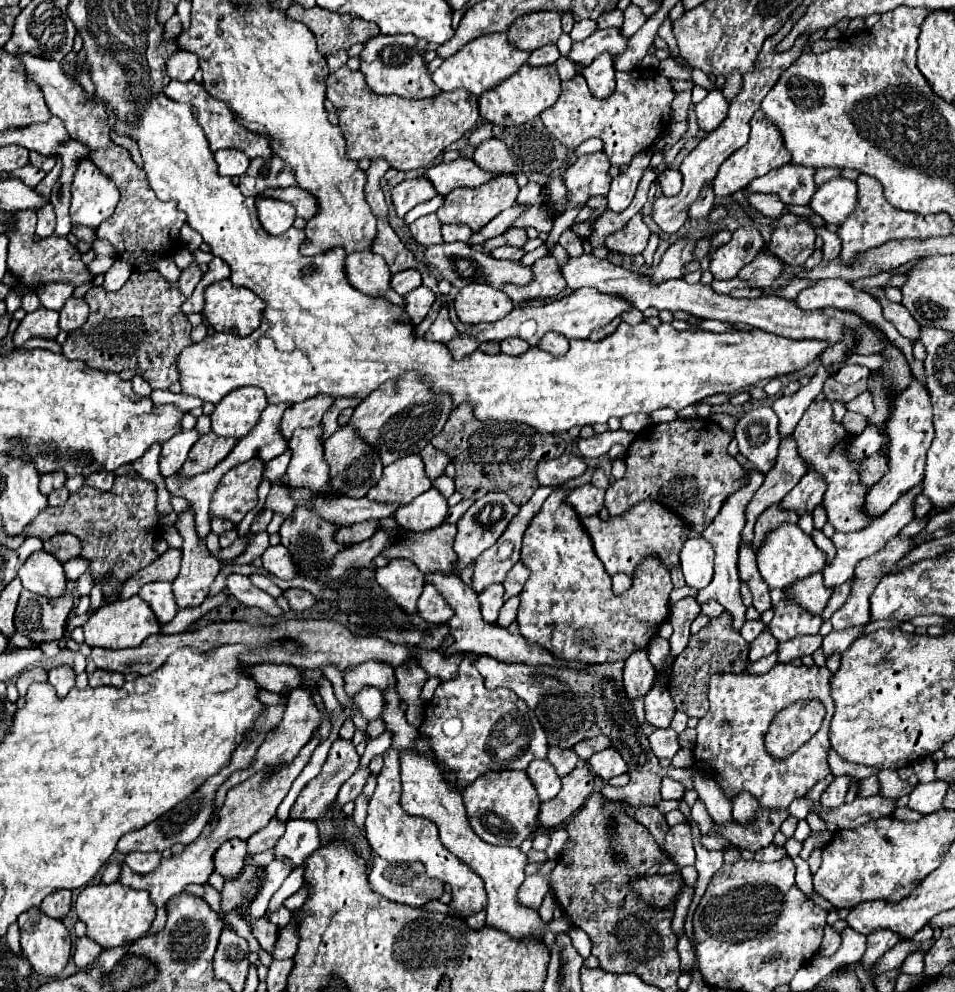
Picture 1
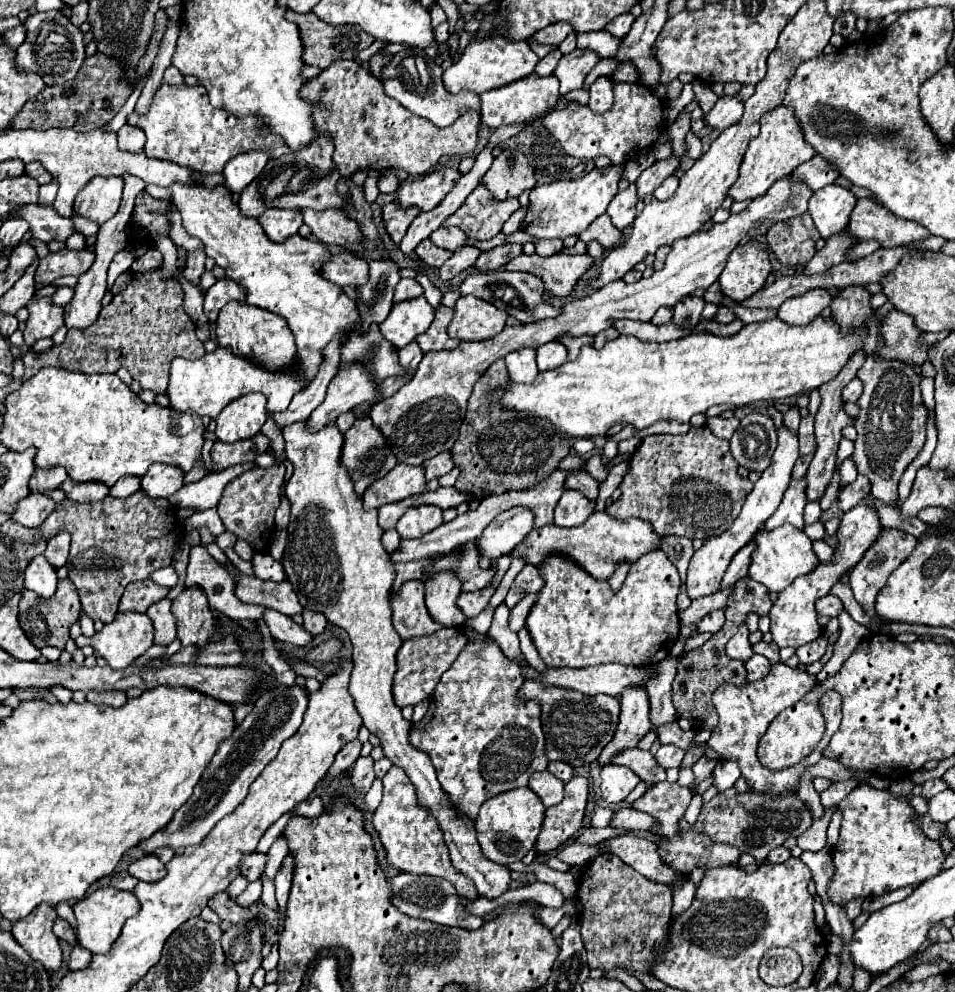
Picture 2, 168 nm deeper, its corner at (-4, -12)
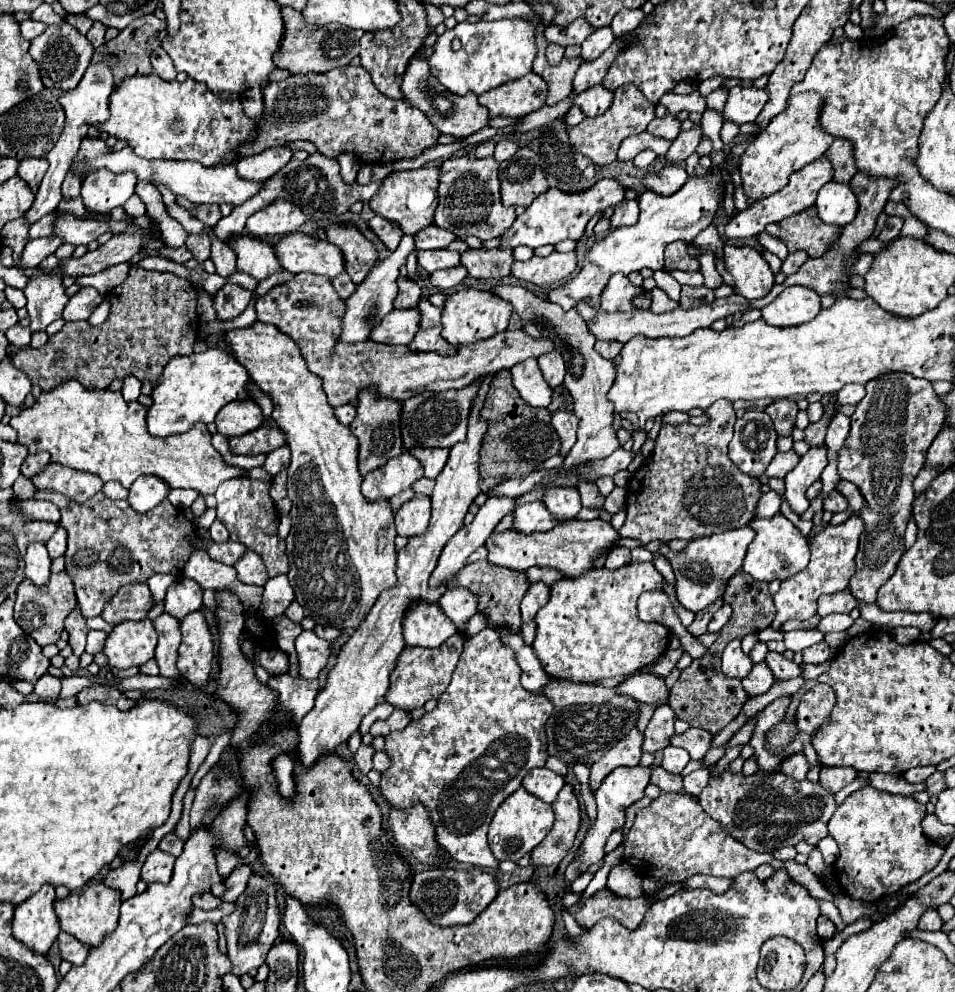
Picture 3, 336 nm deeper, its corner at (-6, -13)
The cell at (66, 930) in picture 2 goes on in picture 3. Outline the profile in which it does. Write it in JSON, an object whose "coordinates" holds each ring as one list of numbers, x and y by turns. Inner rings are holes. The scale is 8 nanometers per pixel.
{"coordinates":[[65,931,59,933,57,941,59,941,61,957,63,957,65,961,71,961,73,965,81,965,81,963,85,963,85,959,87,959,91,947,85,947,81,941,73,939,73,935,69,935,69,933,65,933]]}

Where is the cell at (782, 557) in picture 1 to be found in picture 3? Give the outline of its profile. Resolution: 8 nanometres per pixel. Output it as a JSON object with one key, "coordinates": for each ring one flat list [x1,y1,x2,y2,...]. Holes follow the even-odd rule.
{"coordinates":[[777,513,777,515,769,517,769,519,755,519,751,523,751,527,757,531,757,537,749,545,741,569,745,573,749,573,755,581,765,581,765,583,771,583,775,579,785,581,785,579,789,579,791,575,799,573,799,571,803,571,809,565,811,551,809,551,807,539,781,513]]}

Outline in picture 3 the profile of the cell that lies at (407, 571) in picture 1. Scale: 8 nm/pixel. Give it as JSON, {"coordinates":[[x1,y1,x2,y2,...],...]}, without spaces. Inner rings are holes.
{"coordinates":[[417,601,409,611,405,611,403,635,407,645,439,647,453,633,457,633,457,627,447,619,437,603]]}

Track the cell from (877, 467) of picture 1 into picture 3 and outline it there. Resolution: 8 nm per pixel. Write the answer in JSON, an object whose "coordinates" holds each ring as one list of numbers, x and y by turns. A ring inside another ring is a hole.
{"coordinates":[[833,491,827,499,825,499,825,503,823,503,823,509,827,509,827,511,831,511,831,513,839,513,839,511,845,511,845,509,849,509,849,503,847,503,847,499,839,493,839,491]]}

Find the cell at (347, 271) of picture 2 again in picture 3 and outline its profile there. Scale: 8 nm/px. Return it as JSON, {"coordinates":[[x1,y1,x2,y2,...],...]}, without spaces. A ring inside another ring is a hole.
{"coordinates":[[289,233,275,243,281,265,291,273,315,273,335,279,345,273,345,257,339,247,329,241,319,241,305,233]]}

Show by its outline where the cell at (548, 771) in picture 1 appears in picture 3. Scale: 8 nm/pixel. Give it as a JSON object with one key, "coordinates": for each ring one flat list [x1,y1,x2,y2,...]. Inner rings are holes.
{"coordinates":[[545,767,529,771,527,777,523,779,523,787,545,803,553,803,559,791,563,789,563,785,565,785,565,779]]}

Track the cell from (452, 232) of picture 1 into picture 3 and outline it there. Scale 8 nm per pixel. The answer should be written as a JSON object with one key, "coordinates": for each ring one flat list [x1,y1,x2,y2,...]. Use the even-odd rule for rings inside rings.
{"coordinates":[[429,225,417,233,417,249,445,249,457,237,451,231,439,229,437,225]]}

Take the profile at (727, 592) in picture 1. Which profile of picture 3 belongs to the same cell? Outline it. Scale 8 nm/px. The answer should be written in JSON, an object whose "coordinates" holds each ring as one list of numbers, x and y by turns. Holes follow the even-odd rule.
{"coordinates":[[733,639,733,641,725,647,721,663,723,663,725,675,729,675,729,677,739,677,739,679,743,679,743,677,751,671,751,667,753,667,751,657,749,657,747,653,743,653,743,649,741,649,741,639]]}

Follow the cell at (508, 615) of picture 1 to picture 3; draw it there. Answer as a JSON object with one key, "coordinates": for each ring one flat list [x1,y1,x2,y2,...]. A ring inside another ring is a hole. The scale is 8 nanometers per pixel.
{"coordinates":[[535,583,529,587,527,595,521,601,521,621,533,621,535,613,547,603,549,599,549,587,545,583]]}

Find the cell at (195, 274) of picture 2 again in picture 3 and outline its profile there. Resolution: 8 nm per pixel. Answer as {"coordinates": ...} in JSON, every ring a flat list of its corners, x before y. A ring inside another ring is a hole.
{"coordinates":[[189,235,187,237,187,249,193,253,193,257,199,263,205,263,209,259,209,247,211,247,211,239,207,235]]}

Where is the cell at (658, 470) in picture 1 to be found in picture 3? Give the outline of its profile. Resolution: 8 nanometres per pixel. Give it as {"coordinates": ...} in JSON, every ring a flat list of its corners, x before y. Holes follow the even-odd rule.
{"coordinates":[[717,401,705,413,709,415,709,423,701,427,695,427,691,423,683,423,679,427,671,427,671,425,661,427,651,455,637,469,637,473,633,473,627,485,627,505,625,505,627,519,623,527,619,529,623,537,633,537,633,539,639,539,641,543,649,543,655,539,693,541,699,537,743,527,753,519,757,499,761,497,761,491,759,491,761,483,759,479,739,471,739,467,727,455,727,445,733,437,733,425,735,425,733,403]]}

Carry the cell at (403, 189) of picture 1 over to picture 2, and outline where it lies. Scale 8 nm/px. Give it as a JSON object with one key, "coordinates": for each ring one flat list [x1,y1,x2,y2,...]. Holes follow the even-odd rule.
{"coordinates":[[389,202,383,206,383,222,385,222,385,230,387,234,391,236,391,240,395,244,401,242,401,238,405,236,409,224,415,220,415,216,419,214,417,208,409,208,409,210,403,210,399,208,395,202]]}

